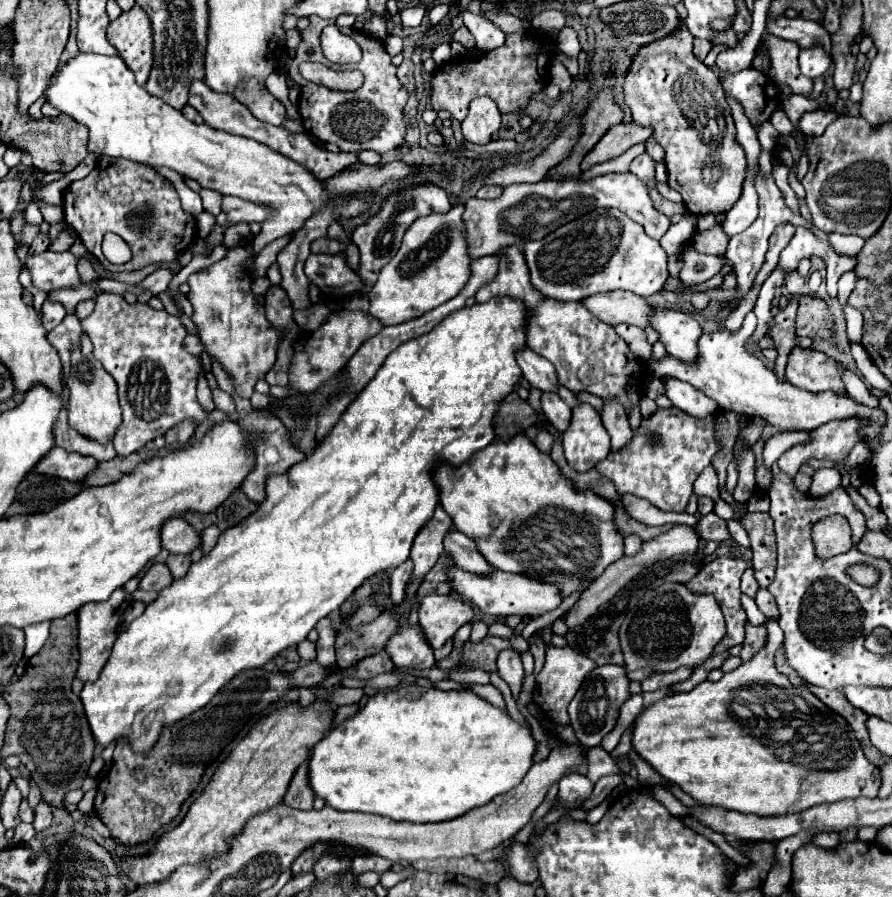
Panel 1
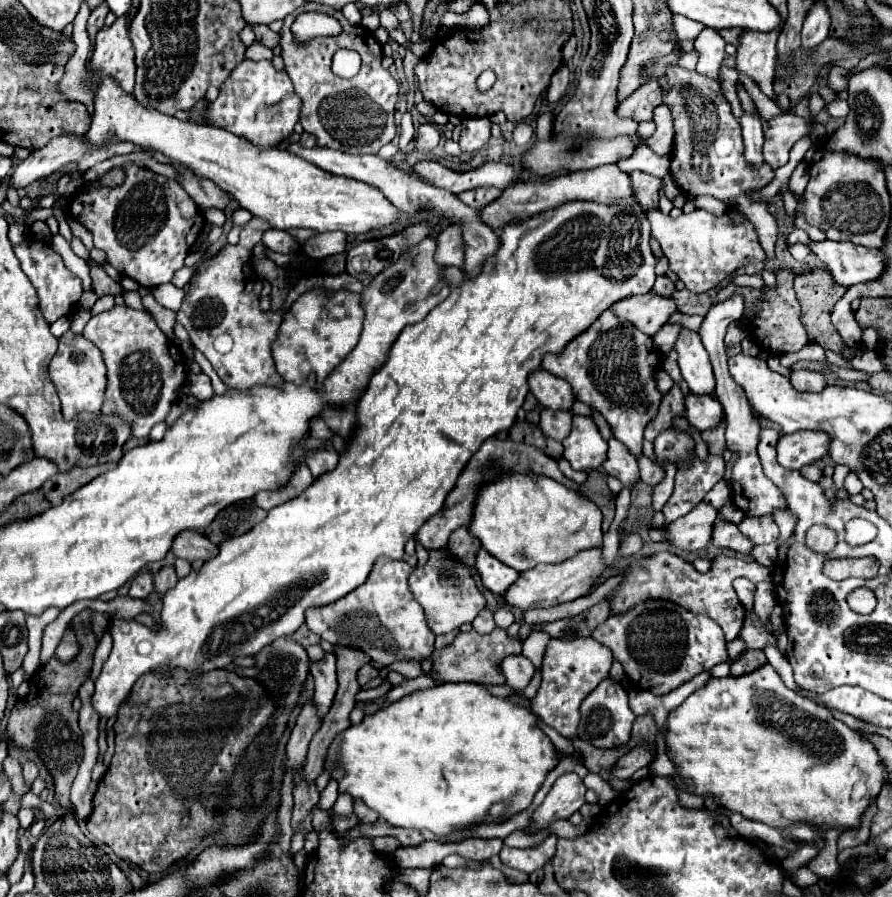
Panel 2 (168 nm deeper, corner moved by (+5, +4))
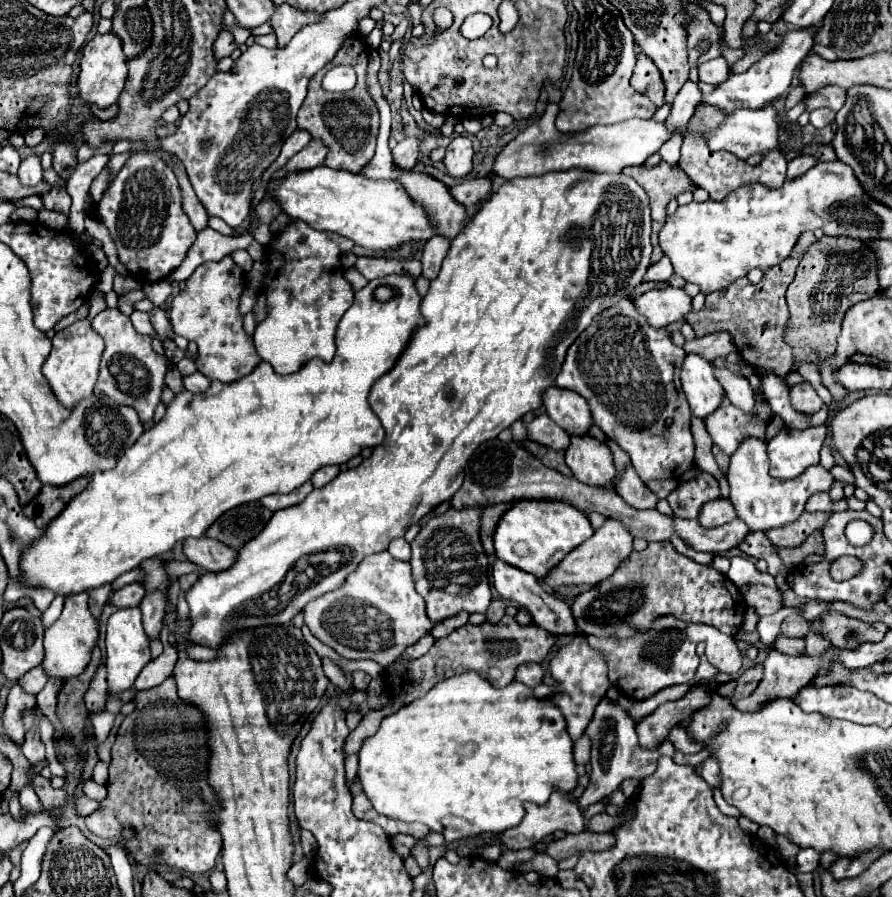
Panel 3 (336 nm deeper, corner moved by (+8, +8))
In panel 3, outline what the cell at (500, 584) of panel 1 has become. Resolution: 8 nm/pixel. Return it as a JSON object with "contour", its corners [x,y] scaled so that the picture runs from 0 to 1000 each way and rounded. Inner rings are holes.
{"contour":[[[682,579],[673,590],[666,592],[666,596],[655,603],[648,612],[643,612],[641,616],[637,616],[637,621],[610,645],[612,652],[617,654],[626,654],[626,652],[652,652],[652,650],[659,650],[659,652],[670,652],[673,648],[682,645],[691,634],[693,630],[706,621],[706,616],[711,614],[709,610],[709,596],[706,592],[691,579]]]}

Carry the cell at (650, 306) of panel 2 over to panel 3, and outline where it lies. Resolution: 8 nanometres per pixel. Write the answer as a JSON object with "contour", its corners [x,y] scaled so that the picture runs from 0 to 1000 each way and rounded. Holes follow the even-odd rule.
{"contour":[[[744,320],[722,327],[711,333],[711,340],[722,349],[731,365],[747,365],[765,358],[776,347],[776,331],[767,322]]]}

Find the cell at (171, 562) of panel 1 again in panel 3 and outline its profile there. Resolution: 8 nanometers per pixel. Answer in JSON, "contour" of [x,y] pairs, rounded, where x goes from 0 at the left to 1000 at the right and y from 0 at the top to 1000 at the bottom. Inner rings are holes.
{"contour":[[[173,659],[173,661],[164,663],[161,670],[157,672],[161,703],[164,703],[164,708],[168,712],[177,712],[179,710],[182,688],[184,688],[184,674],[186,674],[186,666],[184,666],[182,659]]]}

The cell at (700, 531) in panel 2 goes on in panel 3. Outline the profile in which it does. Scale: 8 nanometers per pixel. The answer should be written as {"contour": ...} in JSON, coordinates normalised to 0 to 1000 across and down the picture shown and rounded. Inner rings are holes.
{"contour":[[[807,556],[807,559],[796,559],[794,563],[789,563],[783,581],[789,583],[791,588],[807,588],[812,583],[818,583],[825,576],[827,574],[823,563],[816,556]]]}

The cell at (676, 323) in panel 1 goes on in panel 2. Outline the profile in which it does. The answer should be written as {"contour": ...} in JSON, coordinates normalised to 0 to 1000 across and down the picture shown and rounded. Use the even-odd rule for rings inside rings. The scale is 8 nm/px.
{"contour":[[[763,365],[754,389],[759,391],[759,405],[766,416],[766,423],[772,429],[772,436],[797,438],[802,434],[802,420],[784,371],[775,369],[772,365]]]}

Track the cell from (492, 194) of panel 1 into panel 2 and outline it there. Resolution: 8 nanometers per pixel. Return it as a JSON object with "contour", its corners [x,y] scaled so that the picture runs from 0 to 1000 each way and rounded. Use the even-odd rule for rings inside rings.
{"contour":[[[537,208],[537,211],[528,211],[528,213],[521,213],[515,217],[515,222],[530,231],[530,233],[539,233],[544,231],[546,226],[555,224],[555,220],[562,217],[562,211],[555,211],[555,208]]]}

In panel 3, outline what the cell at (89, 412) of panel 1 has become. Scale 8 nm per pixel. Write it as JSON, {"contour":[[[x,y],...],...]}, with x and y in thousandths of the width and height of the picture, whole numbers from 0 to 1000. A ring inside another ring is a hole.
{"contour":[[[85,358],[83,362],[65,369],[58,378],[58,394],[52,400],[47,416],[54,423],[58,436],[63,438],[65,447],[74,454],[83,454],[90,445],[103,440],[105,427],[110,423],[110,409],[112,409],[112,398],[117,391],[117,380],[110,376],[110,371],[103,367],[101,358]]]}

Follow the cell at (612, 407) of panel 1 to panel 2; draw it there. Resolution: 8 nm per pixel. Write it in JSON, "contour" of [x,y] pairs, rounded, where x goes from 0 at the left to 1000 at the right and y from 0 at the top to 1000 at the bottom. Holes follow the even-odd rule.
{"contour":[[[685,487],[680,494],[683,494],[683,503],[676,523],[683,530],[692,532],[698,541],[712,541],[716,536],[714,512],[707,507],[703,496],[698,496],[692,487]]]}

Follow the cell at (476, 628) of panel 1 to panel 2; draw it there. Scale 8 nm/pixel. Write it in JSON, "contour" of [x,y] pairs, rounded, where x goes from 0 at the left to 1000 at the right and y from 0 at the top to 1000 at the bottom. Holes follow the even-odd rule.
{"contour":[[[541,679],[541,681],[533,688],[533,692],[530,692],[528,697],[530,697],[530,701],[533,701],[535,706],[550,706],[550,703],[555,701],[553,683],[550,683],[550,681],[546,681],[546,679]]]}

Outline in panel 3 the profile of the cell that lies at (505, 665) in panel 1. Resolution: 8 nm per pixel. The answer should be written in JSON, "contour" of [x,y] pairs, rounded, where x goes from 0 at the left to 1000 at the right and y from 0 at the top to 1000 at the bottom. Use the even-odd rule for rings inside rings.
{"contour":[[[587,739],[583,748],[578,748],[578,757],[592,766],[601,766],[610,757],[610,746],[603,739]]]}

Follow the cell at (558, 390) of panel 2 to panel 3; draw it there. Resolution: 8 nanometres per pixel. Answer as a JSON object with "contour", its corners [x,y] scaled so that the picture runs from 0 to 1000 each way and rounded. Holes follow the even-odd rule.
{"contour":[[[617,431],[610,438],[610,454],[617,467],[628,474],[635,483],[655,487],[659,485],[666,467],[661,460],[659,449],[643,436]]]}

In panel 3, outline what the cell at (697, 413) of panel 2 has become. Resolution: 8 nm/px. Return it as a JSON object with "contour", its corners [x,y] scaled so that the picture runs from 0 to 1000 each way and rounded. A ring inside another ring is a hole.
{"contour":[[[859,447],[848,449],[843,460],[836,460],[823,452],[807,454],[798,465],[794,465],[791,478],[800,492],[816,509],[830,498],[830,494],[839,487],[848,487],[861,494],[868,485],[881,478],[874,463],[870,463]]]}

